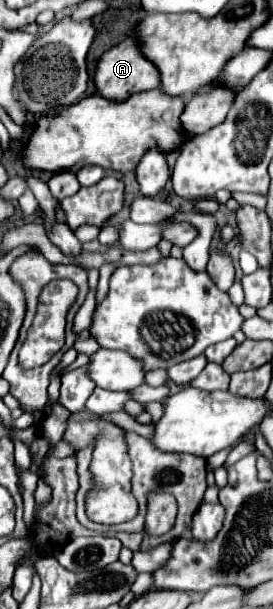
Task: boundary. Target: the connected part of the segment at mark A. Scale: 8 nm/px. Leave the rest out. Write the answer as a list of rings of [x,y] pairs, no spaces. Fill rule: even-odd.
[[[130,35],[122,43],[114,45],[110,51],[106,51],[100,57],[94,81],[96,81],[96,89],[102,97],[114,99],[114,101],[124,101],[132,93],[142,93],[142,91],[156,89],[160,85],[160,71],[156,69],[156,65],[152,65],[152,61],[148,61],[144,57],[140,39],[136,35]]]

